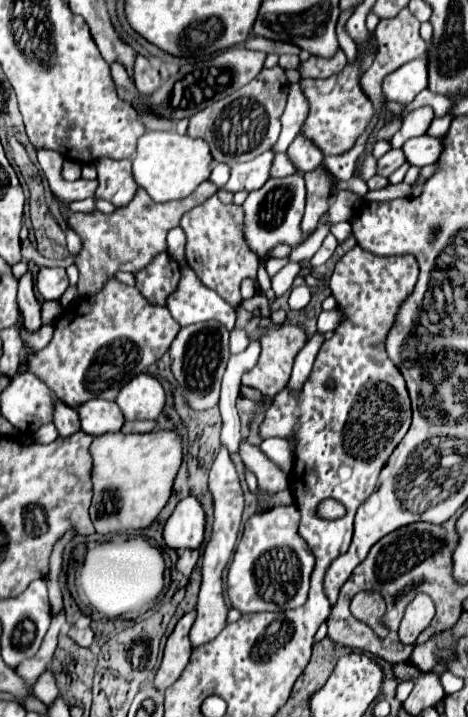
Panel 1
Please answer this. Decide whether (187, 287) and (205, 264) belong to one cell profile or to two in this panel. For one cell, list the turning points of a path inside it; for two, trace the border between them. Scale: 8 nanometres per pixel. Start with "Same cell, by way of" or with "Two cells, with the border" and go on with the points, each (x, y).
Two cells, with the border (187, 265), (193, 268), (196, 276), (208, 288), (215, 290), (221, 297), (224, 297), (224, 300), (228, 301), (228, 304), (236, 308)

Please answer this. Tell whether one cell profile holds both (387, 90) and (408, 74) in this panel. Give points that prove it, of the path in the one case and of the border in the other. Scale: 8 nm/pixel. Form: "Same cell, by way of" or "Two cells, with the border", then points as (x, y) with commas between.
Same cell, by way of (398, 80)

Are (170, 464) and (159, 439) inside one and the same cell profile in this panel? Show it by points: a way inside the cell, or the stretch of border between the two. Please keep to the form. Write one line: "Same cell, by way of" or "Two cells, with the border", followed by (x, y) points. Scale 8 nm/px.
Same cell, by way of (165, 461)

